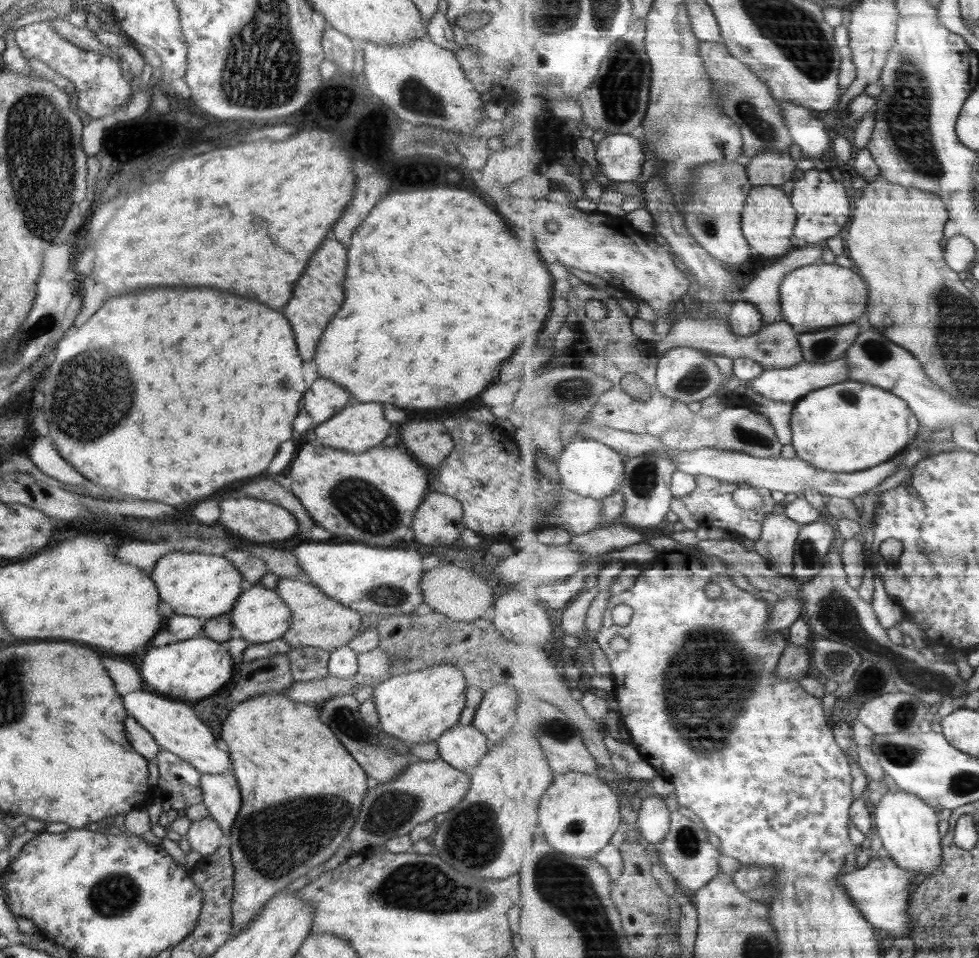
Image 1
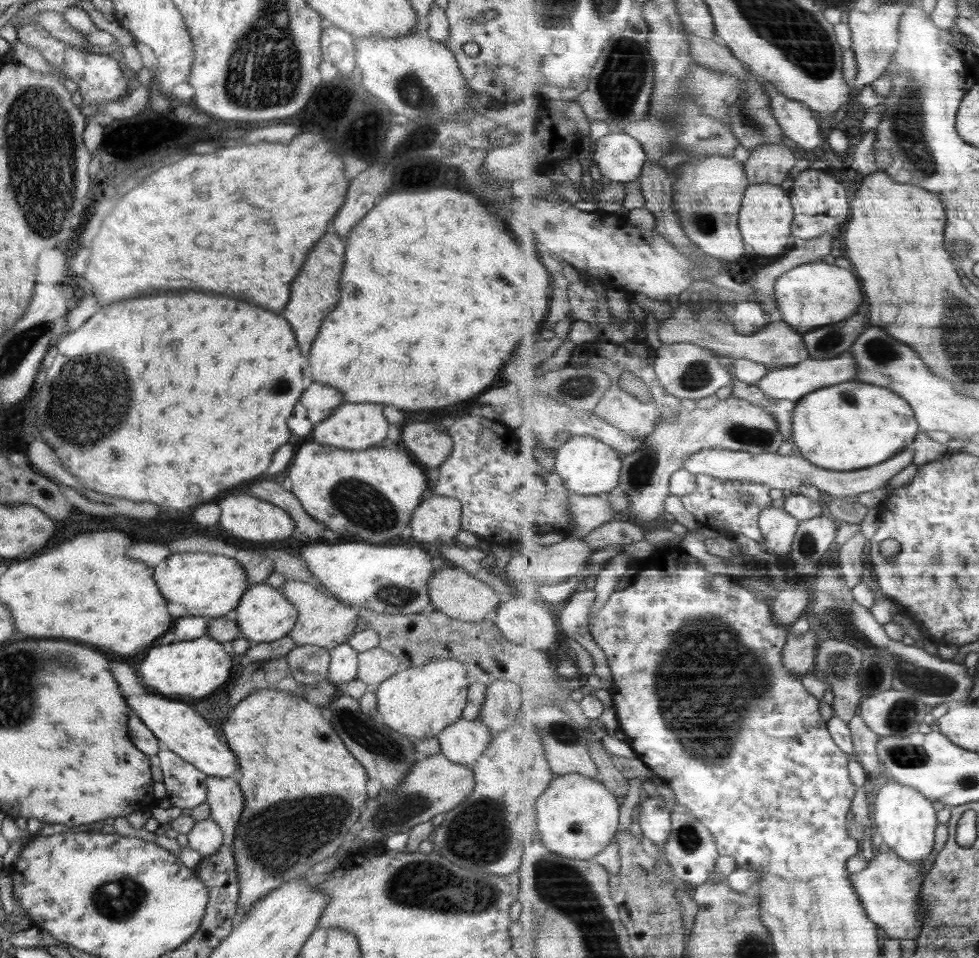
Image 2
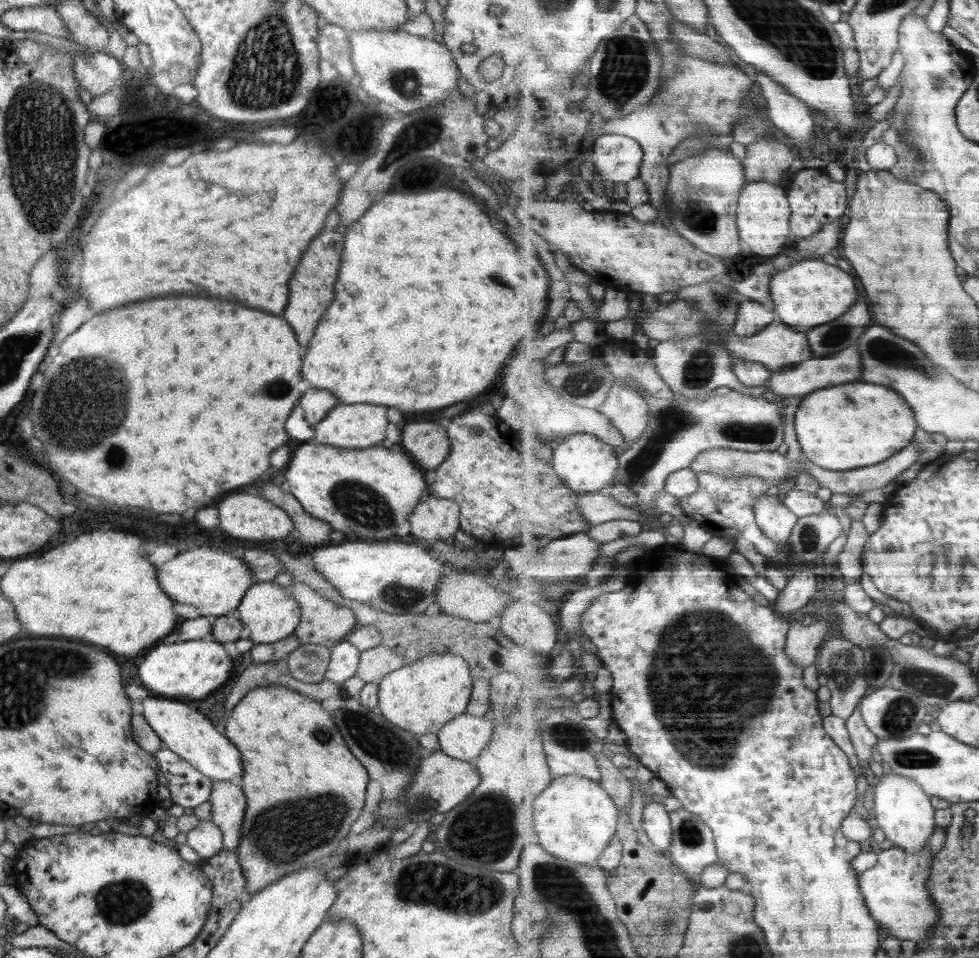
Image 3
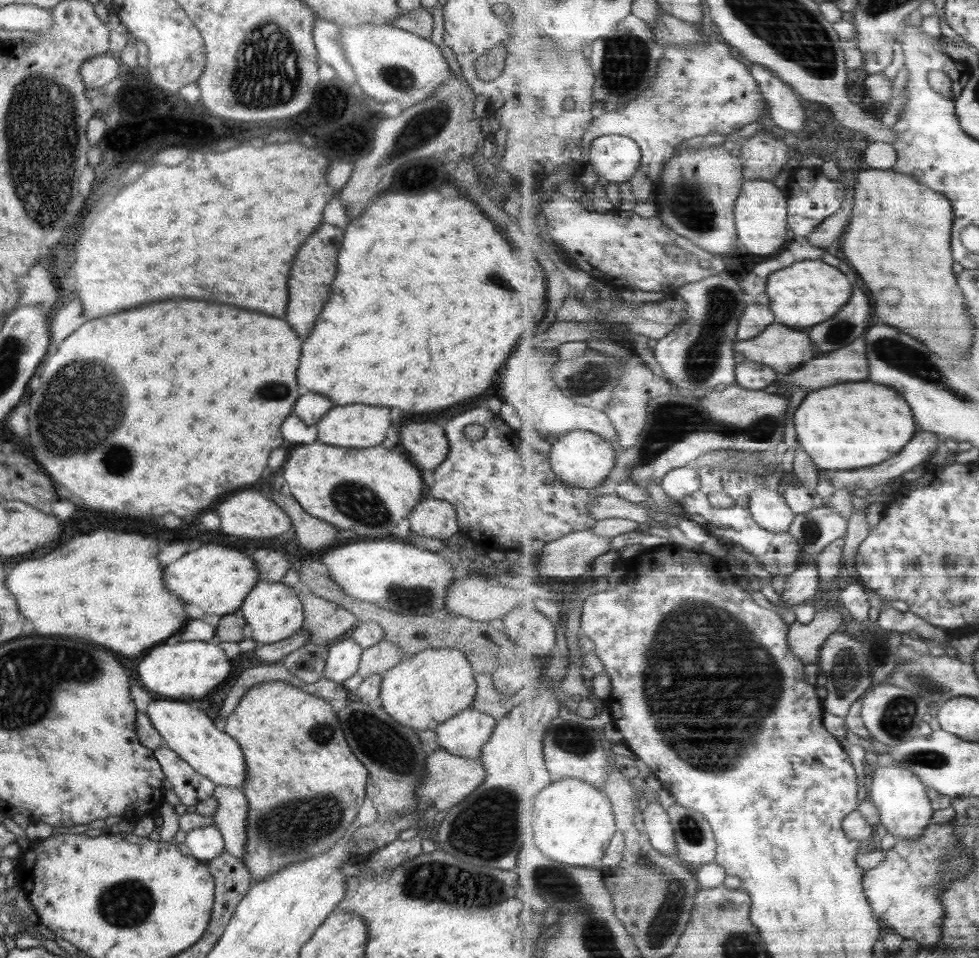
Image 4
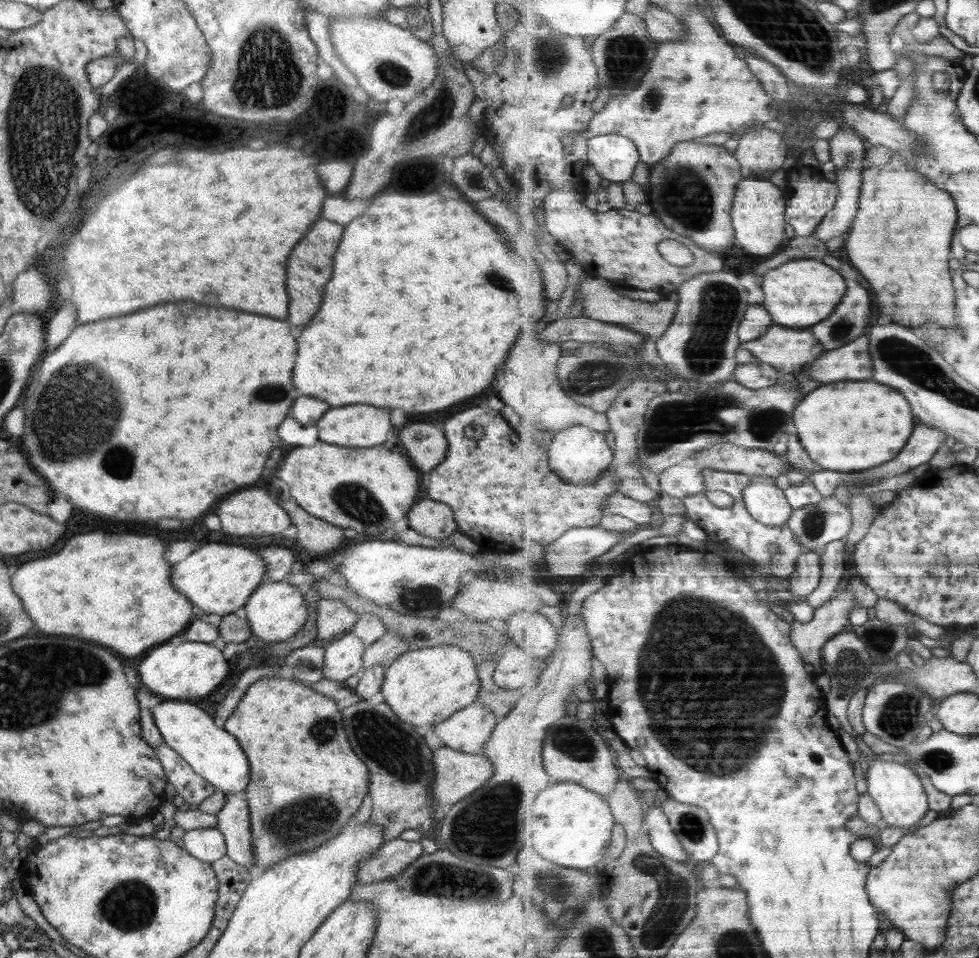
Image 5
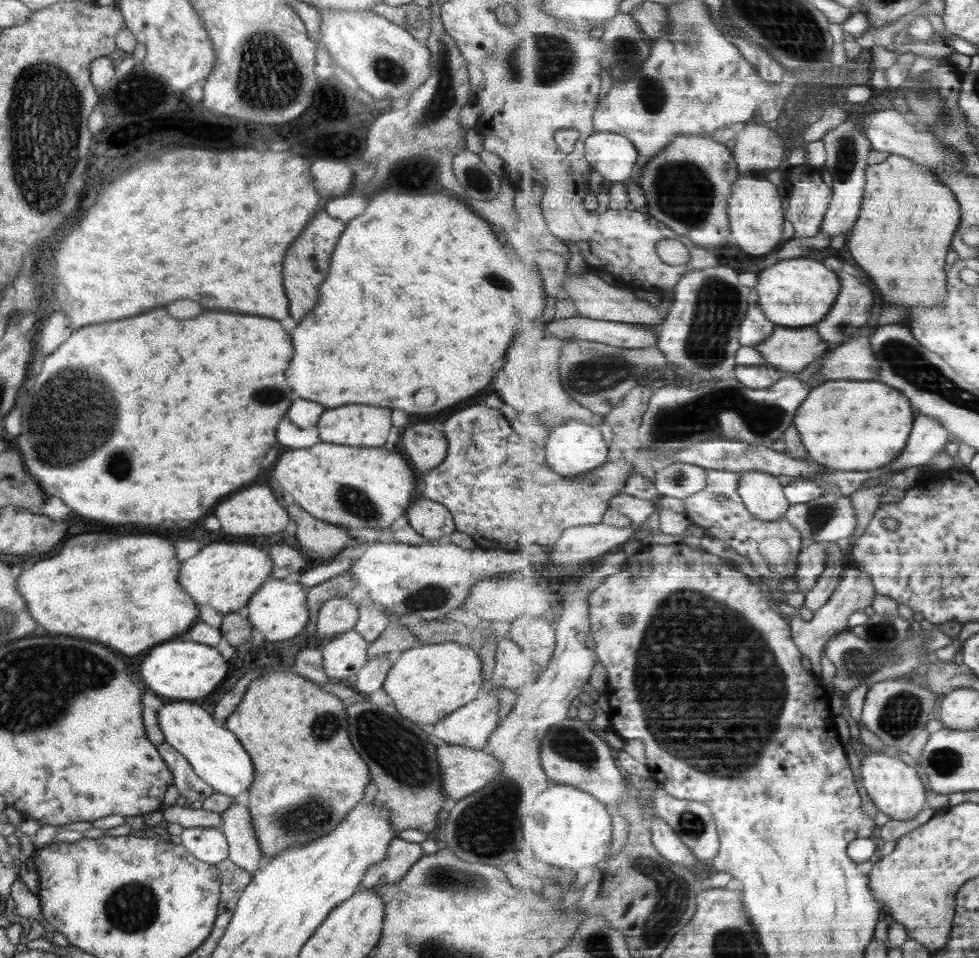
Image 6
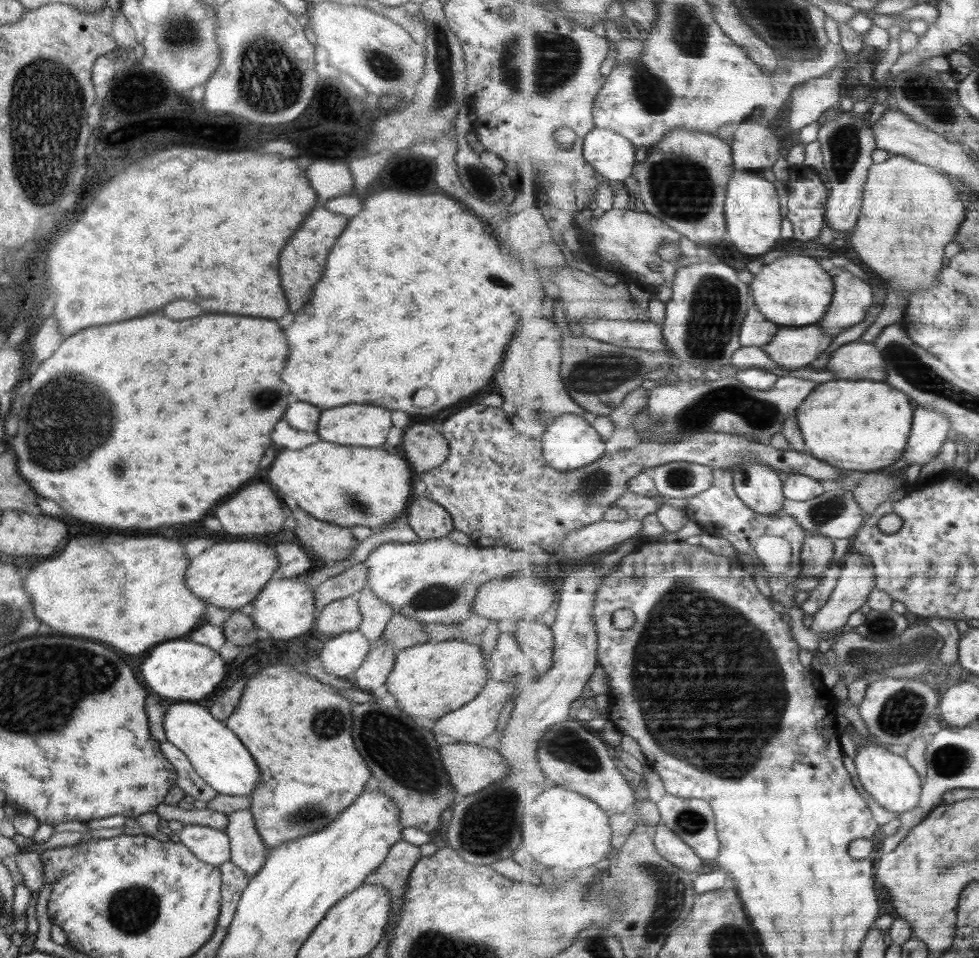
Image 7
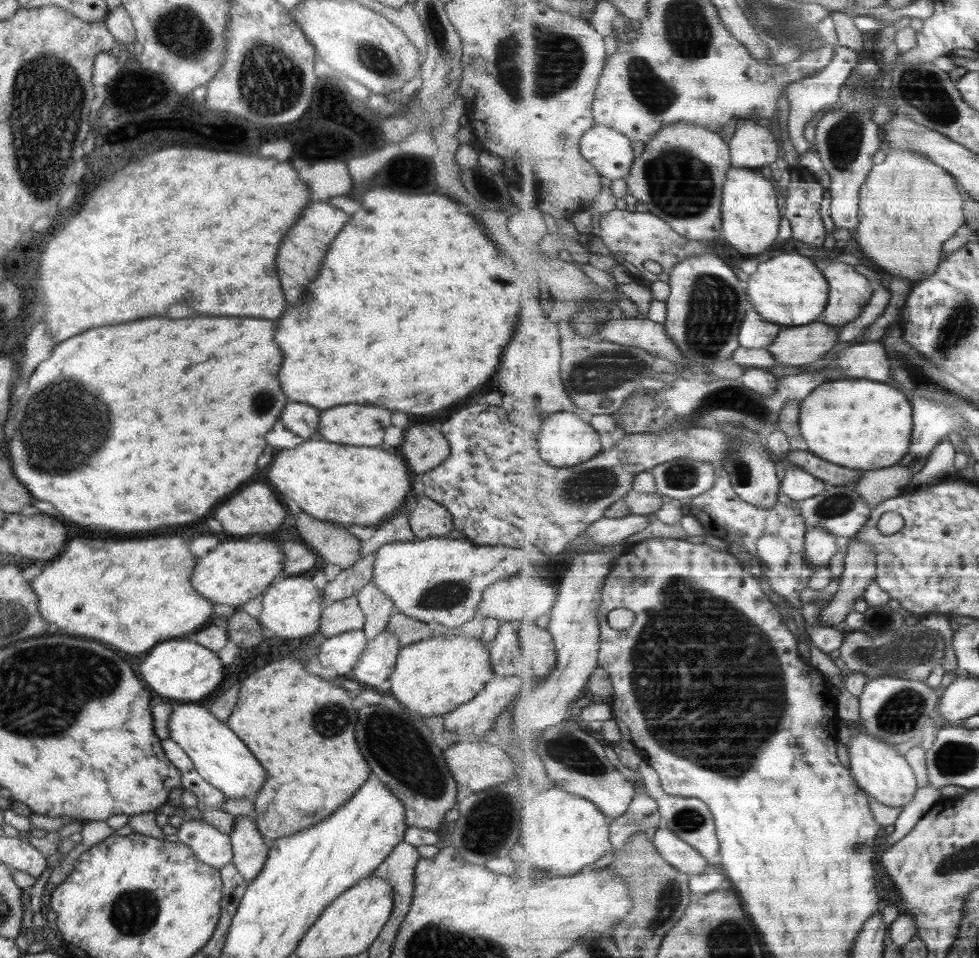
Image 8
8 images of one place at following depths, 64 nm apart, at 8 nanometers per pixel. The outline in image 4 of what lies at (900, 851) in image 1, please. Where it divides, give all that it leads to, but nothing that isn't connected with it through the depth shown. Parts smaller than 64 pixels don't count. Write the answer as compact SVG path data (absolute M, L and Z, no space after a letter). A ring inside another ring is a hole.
M895 765L886 768L880 766L874 772L871 795L872 802L881 813L881 824L899 840L917 840L927 834L934 818L934 808L927 786L918 775Z

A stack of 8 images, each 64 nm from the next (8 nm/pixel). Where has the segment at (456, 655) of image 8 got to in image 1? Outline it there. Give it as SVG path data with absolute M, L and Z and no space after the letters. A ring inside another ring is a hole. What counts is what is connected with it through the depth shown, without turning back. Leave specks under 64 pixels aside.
M436 665L422 671L393 675L373 688L378 727L407 744L426 744L436 740L459 722L466 706L464 675L462 670L452 665Z

